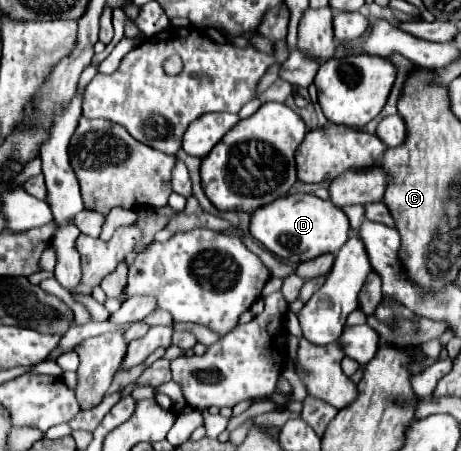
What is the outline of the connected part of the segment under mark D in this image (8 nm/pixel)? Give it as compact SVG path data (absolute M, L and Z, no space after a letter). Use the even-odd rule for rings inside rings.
M295 194L255 210L251 214L249 232L283 262L299 264L323 254L337 254L339 248L349 240L349 220L345 212L333 206L329 200L321 200L313 194Z

